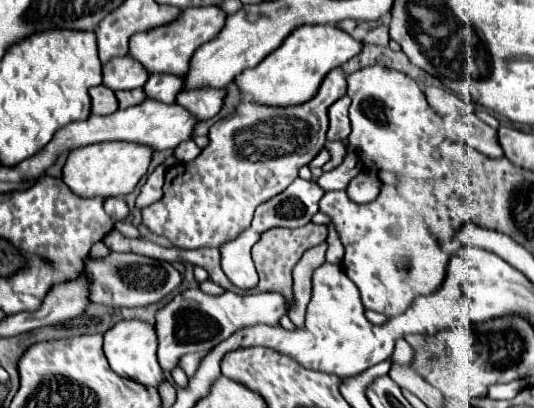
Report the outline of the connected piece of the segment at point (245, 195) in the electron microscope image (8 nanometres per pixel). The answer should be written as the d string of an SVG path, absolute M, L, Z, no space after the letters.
M335 69L323 79L315 97L299 107L263 107L251 101L245 101L237 107L237 111L215 123L209 131L209 145L201 151L201 155L191 163L177 163L167 169L163 197L159 203L153 203L143 209L143 223L157 235L167 237L179 249L199 249L199 247L219 247L225 241L235 239L241 231L251 225L255 207L263 201L269 201L277 193L285 191L295 179L301 167L309 165L315 155L325 145L325 133L329 127L327 109L343 97L347 91L345 73Z

